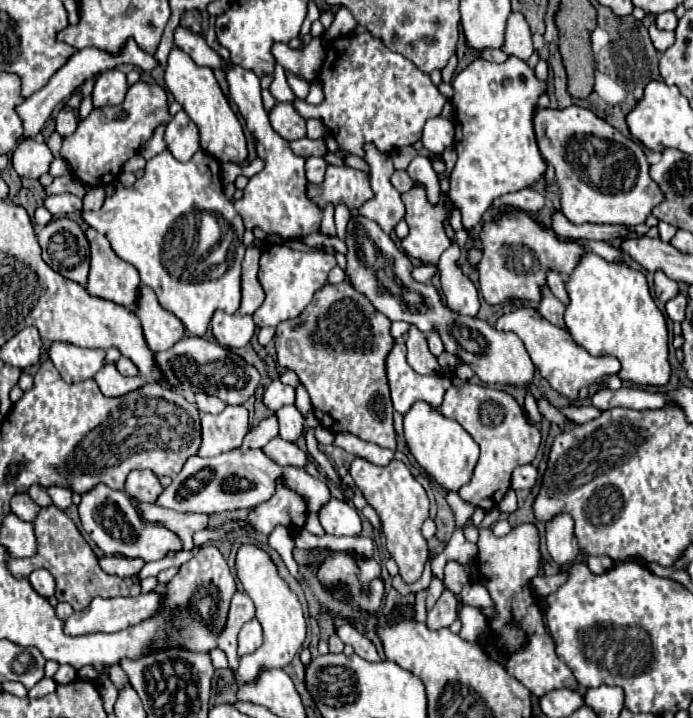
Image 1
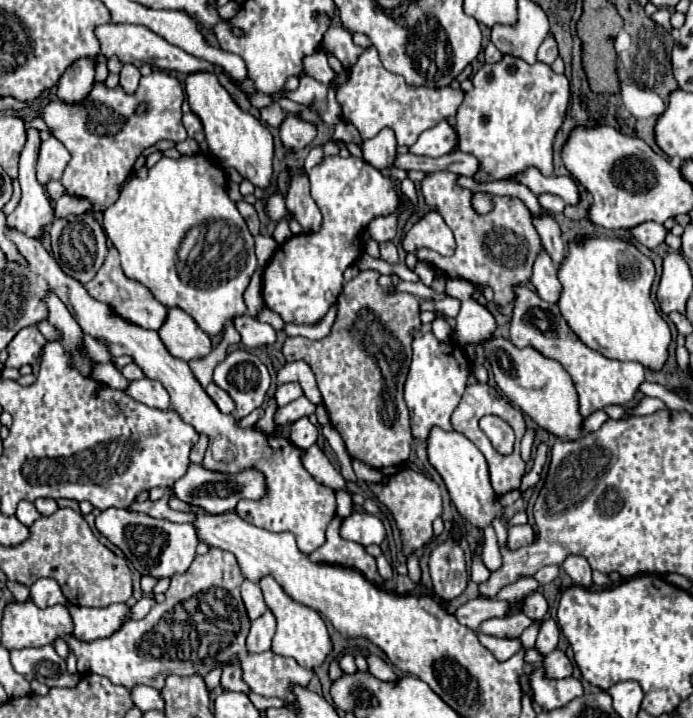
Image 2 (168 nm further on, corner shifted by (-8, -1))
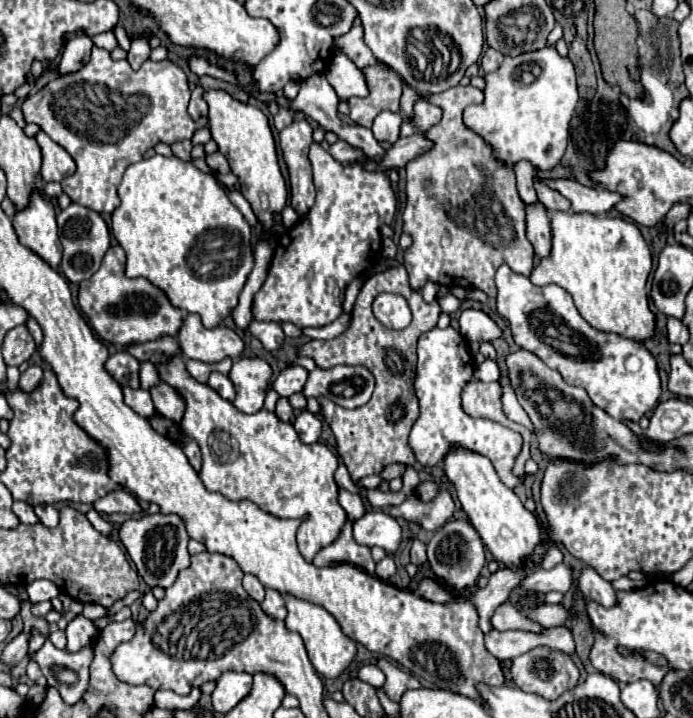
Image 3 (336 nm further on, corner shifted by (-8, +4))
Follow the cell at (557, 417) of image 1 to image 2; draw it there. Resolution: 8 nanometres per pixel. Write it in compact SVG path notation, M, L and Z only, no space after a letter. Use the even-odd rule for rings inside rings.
M594 412L592 416L588 416L586 420L584 420L584 432L596 432L604 422L608 420L608 414L606 412Z

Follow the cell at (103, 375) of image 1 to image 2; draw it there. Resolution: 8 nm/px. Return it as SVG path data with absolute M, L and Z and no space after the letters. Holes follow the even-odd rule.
M142 378L136 382L130 382L130 388L126 390L126 394L146 406L158 408L158 410L170 410L170 398L164 386L160 386L158 380L150 380L150 378Z

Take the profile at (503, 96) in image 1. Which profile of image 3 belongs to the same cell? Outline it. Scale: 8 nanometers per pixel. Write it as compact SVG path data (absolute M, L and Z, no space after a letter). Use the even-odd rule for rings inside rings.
M544 47L540 51L522 53L518 57L506 55L504 63L496 71L484 75L484 81L486 81L484 101L480 105L470 105L464 109L466 127L478 133L486 141L486 145L490 145L492 155L504 163L514 165L518 161L530 161L540 171L550 171L558 167L566 149L570 119L578 103L576 73L574 73L574 65L570 63L570 59L562 59L554 47ZM530 67L540 67L540 75L534 77L532 83L526 83L524 71Z

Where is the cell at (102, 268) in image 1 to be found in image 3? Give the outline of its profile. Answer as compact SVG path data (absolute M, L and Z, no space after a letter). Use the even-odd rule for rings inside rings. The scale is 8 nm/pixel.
M112 245L100 269L90 279L80 283L78 303L88 315L96 333L118 347L152 341L162 335L174 337L184 319L182 309L174 307L160 289L156 289L142 277L128 279L124 275L124 251L120 245Z

